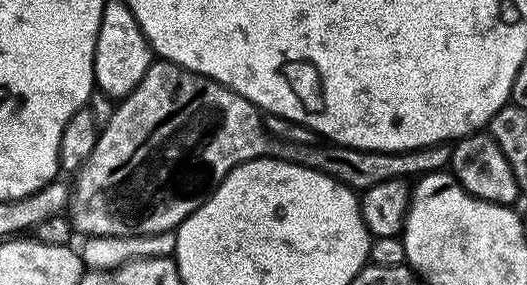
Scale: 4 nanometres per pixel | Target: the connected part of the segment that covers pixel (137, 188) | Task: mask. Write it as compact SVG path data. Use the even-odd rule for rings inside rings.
M157 58L154 59L153 65L147 70L147 74L143 74L143 82L139 82L139 86L135 86L135 90L131 90L131 94L124 96L116 107L114 107L113 113L111 114L111 122L107 122L107 126L98 131L95 150L91 150L91 158L87 158L87 162L75 173L74 180L77 181L72 181L67 215L73 225L74 233L80 234L82 237L163 234L164 232L174 231L179 227L204 200L208 200L212 196L214 188L225 181L225 176L228 172L235 170L240 164L246 164L249 160L265 157L289 160L292 164L302 164L308 168L319 170L323 174L327 174L332 180L338 180L341 184L346 184L348 188L364 190L371 186L379 186L379 182L420 178L432 172L446 171L449 168L452 153L452 143L432 144L431 146L423 146L422 148L407 150L406 152L376 152L375 150L363 150L362 148L348 148L342 144L332 142L318 142L315 144L278 143L278 141L270 137L269 131L265 129L263 113L257 105L251 103L247 98L240 96L238 92L232 92L227 86L223 86L211 78L198 76L197 73L188 72L186 68L180 68L177 64L172 64L169 60Z

